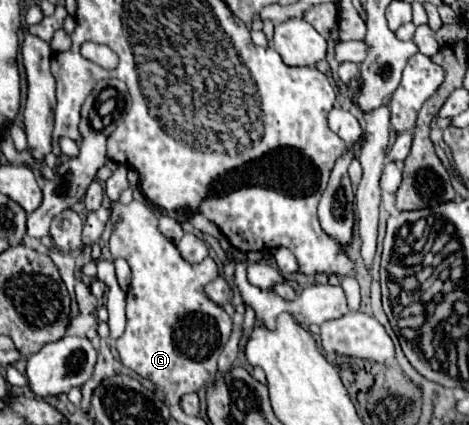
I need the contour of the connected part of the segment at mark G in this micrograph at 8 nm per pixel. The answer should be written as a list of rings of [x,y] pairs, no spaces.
[[[119,164],[113,176],[105,182],[105,194],[111,202],[115,202],[115,206],[111,208],[109,248],[113,258],[127,260],[131,268],[131,284],[127,290],[127,328],[123,336],[117,338],[115,348],[123,366],[131,368],[141,378],[153,382],[165,394],[165,400],[171,406],[179,406],[181,396],[199,392],[217,374],[217,358],[231,334],[229,314],[219,304],[209,300],[209,296],[205,296],[205,284],[219,276],[219,266],[211,256],[207,256],[201,264],[189,264],[181,256],[175,242],[161,234],[159,220],[147,202],[131,200],[129,204],[123,204],[119,200],[125,188],[129,188],[127,168],[125,164]]]

